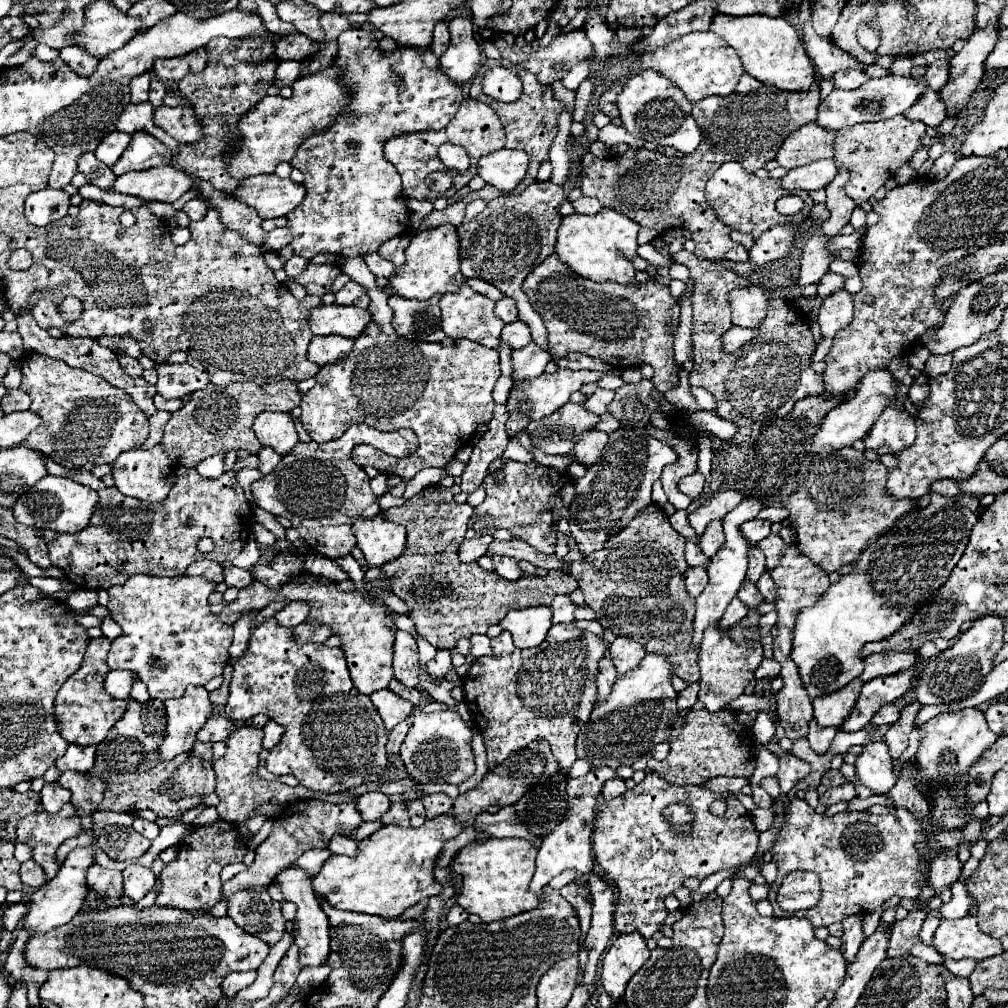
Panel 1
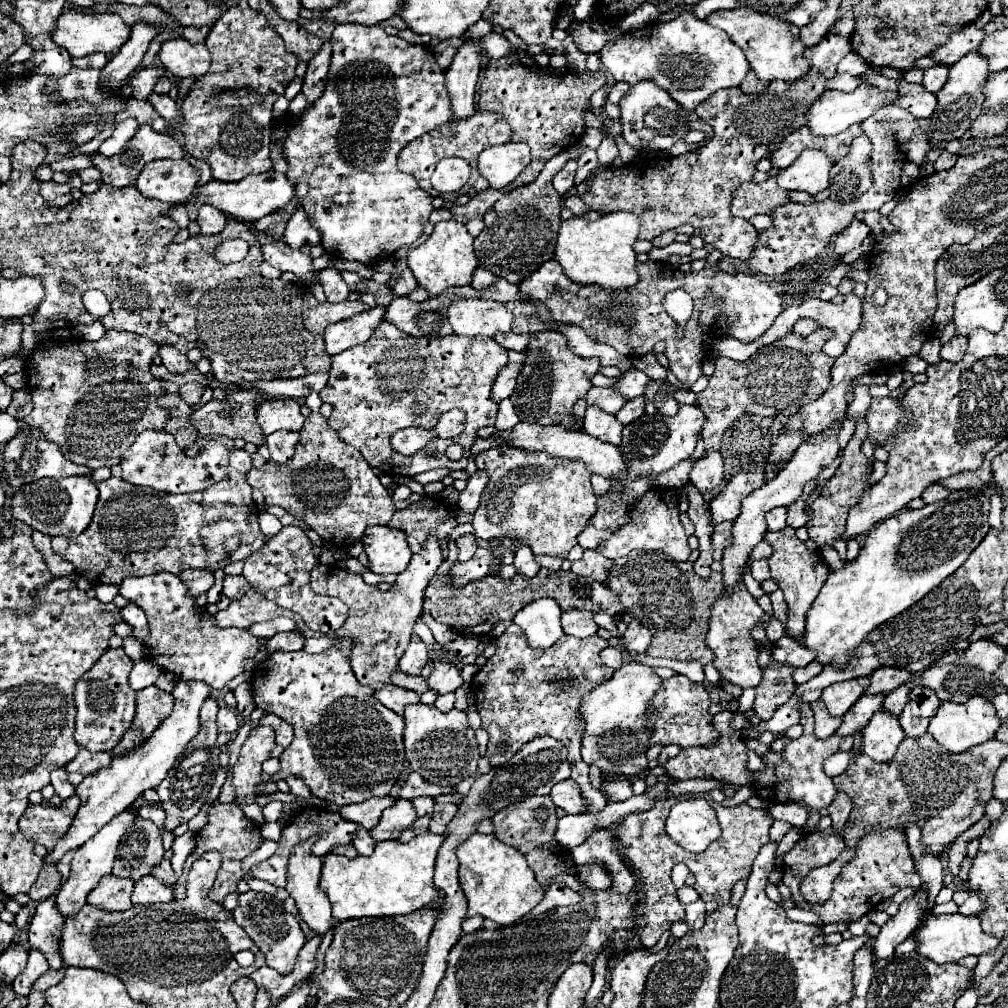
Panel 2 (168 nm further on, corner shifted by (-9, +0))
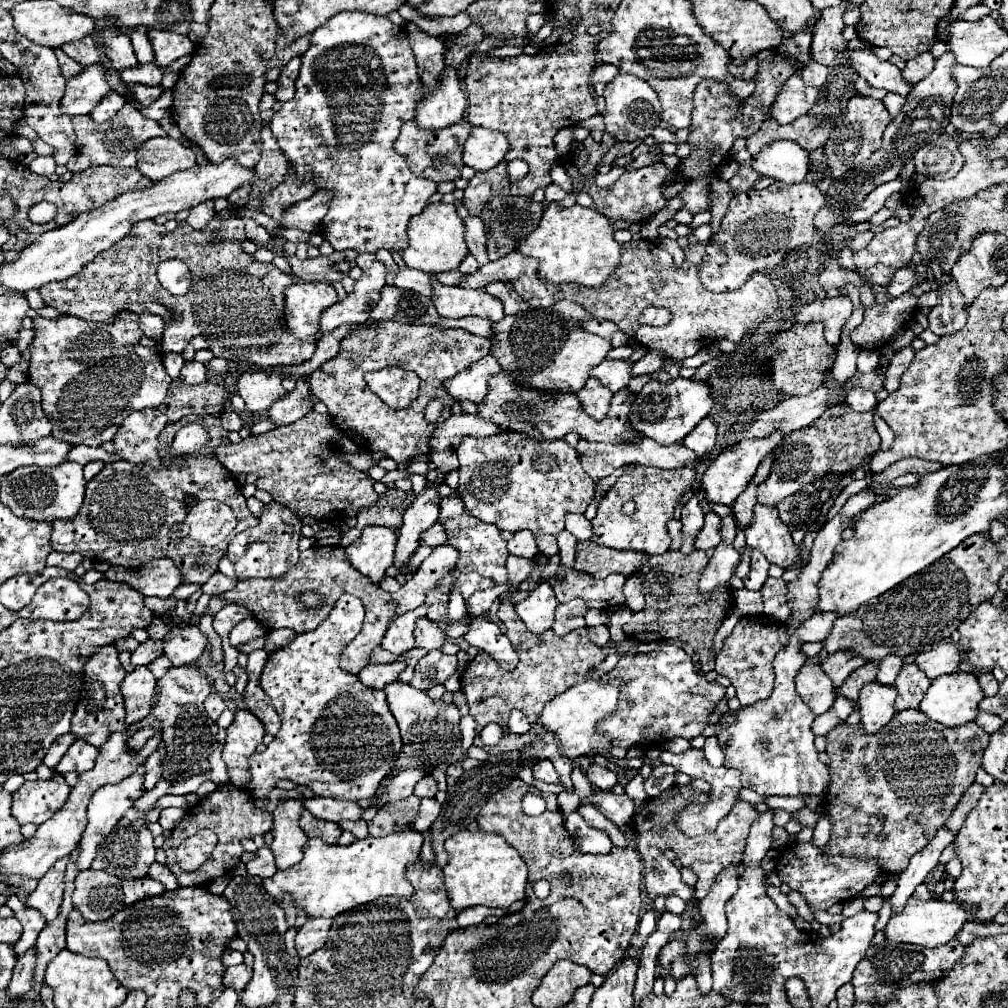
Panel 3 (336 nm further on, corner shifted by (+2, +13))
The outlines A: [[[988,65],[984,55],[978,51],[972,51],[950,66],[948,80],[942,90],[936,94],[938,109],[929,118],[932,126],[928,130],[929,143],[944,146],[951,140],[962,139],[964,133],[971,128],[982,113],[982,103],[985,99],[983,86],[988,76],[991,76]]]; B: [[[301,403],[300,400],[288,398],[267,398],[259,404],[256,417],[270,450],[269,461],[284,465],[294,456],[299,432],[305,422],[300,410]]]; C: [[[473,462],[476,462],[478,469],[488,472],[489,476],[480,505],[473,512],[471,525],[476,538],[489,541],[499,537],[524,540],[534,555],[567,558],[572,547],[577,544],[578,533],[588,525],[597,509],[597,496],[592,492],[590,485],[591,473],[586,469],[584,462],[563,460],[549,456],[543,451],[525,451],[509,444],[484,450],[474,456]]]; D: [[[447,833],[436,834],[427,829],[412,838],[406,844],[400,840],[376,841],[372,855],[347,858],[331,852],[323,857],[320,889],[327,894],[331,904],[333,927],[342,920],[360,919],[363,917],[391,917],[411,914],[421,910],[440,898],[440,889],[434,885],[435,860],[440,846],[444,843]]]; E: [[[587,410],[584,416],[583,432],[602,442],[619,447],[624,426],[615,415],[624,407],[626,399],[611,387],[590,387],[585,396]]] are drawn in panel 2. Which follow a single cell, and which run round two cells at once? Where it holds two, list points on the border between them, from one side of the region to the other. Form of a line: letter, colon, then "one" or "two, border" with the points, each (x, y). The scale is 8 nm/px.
A: one
B: two, border (298, 433), (296, 431), (279, 429), (265, 437)
C: one
D: one
E: two, border (587, 407), (594, 405), (602, 411), (614, 415)

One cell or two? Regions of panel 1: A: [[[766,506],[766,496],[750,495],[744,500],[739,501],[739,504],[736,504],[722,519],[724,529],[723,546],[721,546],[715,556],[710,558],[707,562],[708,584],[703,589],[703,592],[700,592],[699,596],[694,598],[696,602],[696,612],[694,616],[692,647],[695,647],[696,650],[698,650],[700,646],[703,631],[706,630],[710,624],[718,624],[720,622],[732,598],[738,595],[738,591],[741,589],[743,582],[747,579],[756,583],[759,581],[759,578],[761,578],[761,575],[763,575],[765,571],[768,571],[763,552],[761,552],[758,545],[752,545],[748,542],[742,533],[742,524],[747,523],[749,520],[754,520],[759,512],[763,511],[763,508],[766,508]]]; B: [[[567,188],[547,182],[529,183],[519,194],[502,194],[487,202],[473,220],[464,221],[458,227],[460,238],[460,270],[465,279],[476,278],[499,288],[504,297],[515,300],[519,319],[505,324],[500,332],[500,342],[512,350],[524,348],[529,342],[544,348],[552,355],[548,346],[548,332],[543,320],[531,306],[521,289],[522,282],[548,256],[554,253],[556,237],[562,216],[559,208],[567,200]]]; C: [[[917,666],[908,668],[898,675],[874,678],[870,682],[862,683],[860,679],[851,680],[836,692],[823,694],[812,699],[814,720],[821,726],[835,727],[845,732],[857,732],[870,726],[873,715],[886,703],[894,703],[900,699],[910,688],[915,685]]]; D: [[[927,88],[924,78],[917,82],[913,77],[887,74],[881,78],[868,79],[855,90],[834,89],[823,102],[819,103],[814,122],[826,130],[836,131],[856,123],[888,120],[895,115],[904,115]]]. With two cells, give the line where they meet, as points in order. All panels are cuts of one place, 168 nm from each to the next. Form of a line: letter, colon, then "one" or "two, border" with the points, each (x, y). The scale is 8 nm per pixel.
A: two, border (751, 544), (748, 551), (746, 578)
B: two, border (518, 319), (529, 328), (532, 340)
C: two, border (863, 683), (854, 706), (842, 722), (840, 728)
D: one

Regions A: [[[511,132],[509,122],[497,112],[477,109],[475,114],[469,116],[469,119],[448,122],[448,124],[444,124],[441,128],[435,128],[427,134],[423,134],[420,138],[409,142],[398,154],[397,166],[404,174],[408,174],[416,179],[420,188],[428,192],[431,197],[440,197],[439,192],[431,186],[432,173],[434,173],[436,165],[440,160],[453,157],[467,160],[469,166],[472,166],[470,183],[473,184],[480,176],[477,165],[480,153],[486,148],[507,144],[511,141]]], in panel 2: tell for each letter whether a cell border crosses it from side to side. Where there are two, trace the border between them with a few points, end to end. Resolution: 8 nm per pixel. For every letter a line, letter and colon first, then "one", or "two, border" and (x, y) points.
A: one

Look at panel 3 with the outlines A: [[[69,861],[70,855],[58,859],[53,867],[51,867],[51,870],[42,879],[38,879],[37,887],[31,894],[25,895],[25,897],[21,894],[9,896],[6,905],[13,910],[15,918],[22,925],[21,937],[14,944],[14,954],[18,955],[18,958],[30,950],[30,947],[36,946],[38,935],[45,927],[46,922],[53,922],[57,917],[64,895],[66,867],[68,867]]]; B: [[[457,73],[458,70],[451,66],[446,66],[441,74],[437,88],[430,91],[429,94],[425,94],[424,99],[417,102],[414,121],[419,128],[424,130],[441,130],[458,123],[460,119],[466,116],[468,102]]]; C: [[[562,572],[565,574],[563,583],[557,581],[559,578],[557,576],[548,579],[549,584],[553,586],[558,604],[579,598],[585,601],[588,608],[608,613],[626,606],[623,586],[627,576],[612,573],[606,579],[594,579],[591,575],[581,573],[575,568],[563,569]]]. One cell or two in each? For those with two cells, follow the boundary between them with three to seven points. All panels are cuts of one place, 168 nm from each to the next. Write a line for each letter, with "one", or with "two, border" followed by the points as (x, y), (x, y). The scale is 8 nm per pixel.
A: two, border (24, 897), (25, 903), (37, 909), (46, 921)
B: one
C: one

